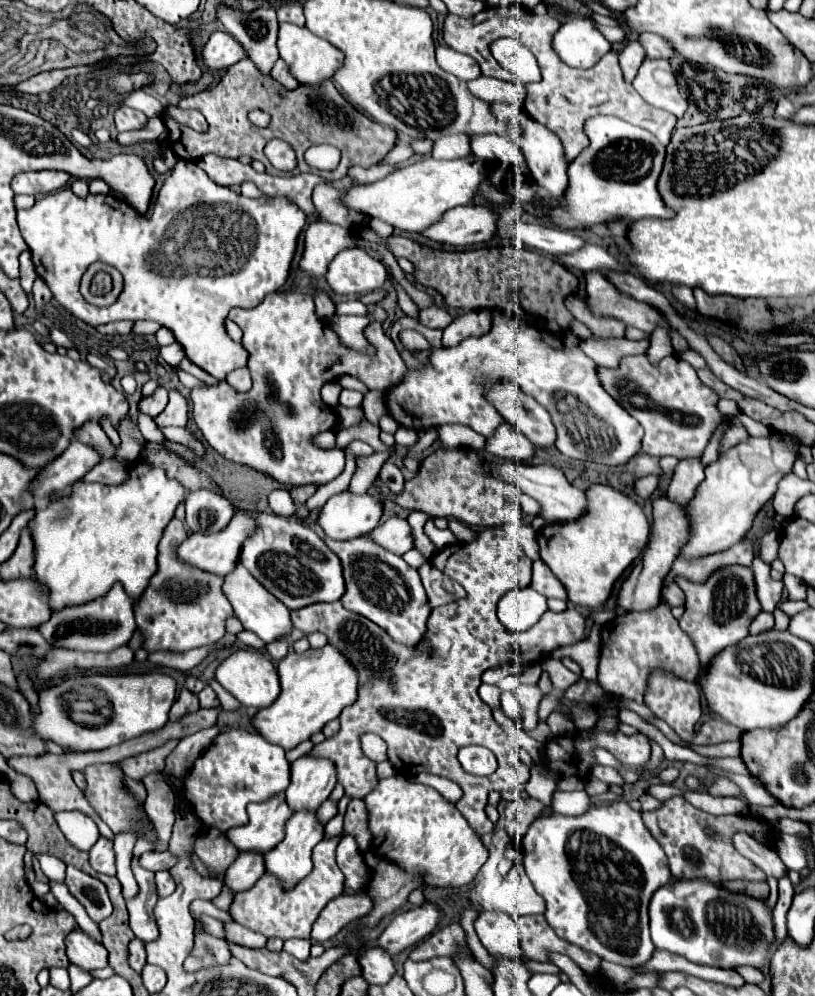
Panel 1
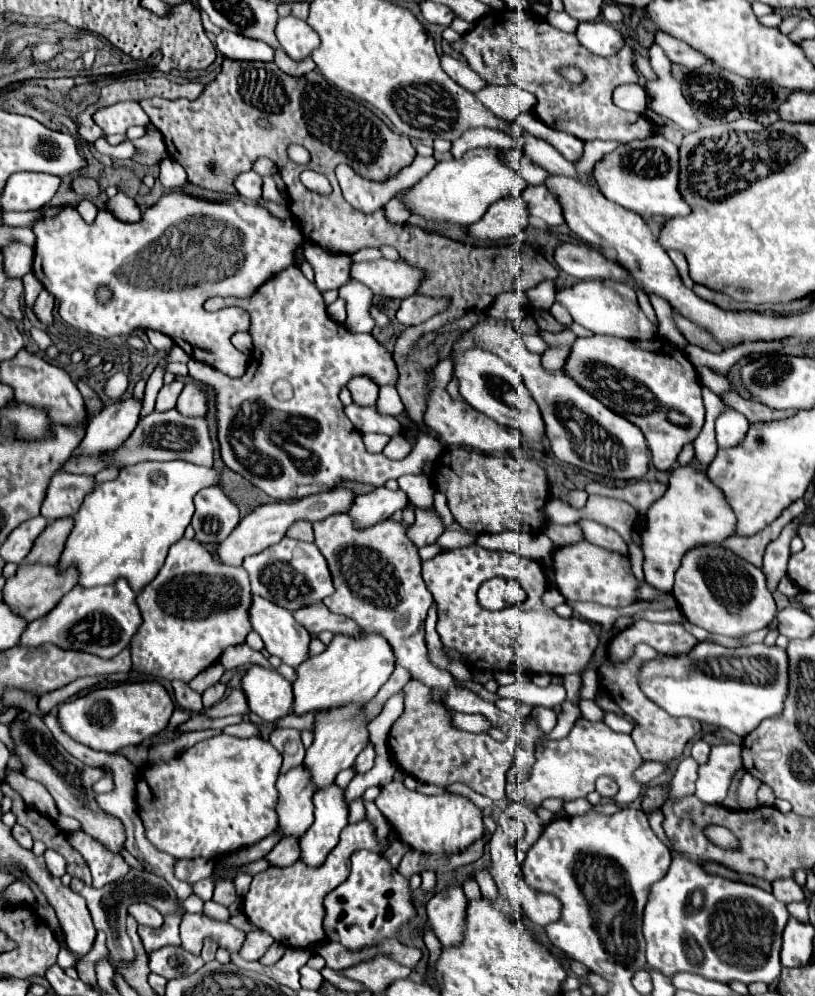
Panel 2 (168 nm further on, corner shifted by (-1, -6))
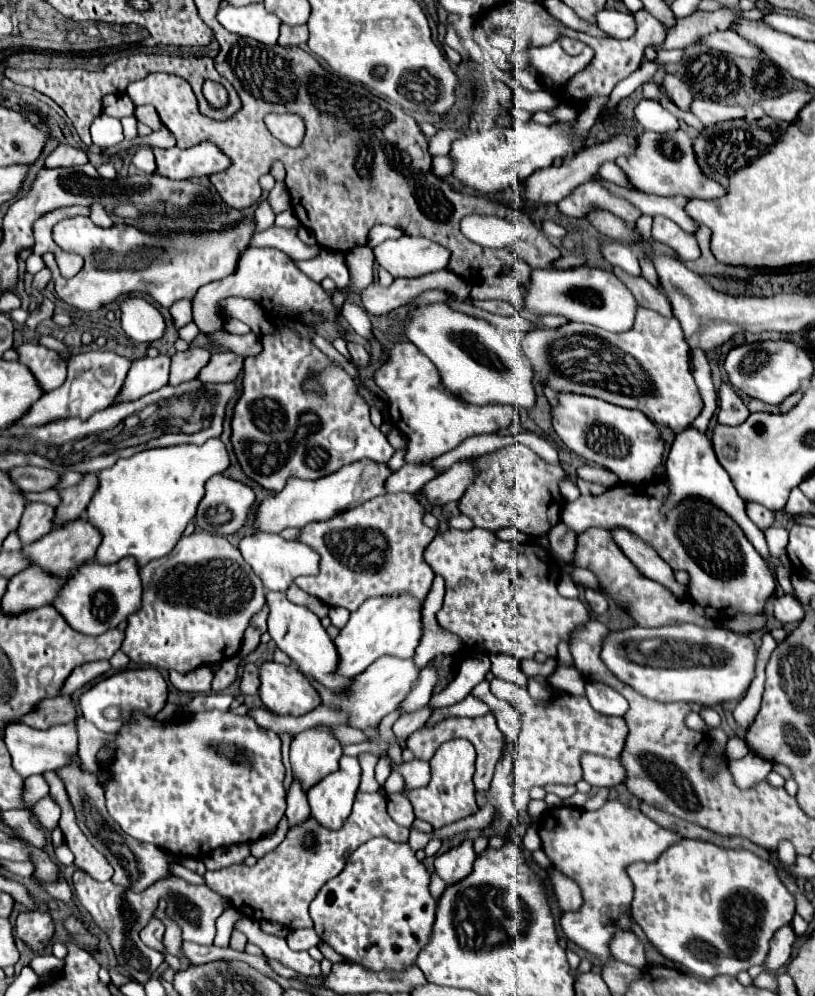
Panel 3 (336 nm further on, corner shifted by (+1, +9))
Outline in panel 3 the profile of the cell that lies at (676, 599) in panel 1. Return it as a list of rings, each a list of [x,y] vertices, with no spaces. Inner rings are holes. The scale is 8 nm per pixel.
[[[587,589],[585,591],[585,601],[589,605],[589,611],[595,615],[602,615],[609,609],[609,601],[601,591]]]

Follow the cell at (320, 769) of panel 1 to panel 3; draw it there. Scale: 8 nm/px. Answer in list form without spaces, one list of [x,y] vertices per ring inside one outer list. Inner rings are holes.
[[[383,655],[367,671],[363,671],[361,675],[357,675],[355,683],[351,685],[351,689],[347,693],[341,693],[341,695],[339,693],[327,693],[323,689],[323,685],[315,683],[313,679],[309,679],[309,681],[319,691],[321,699],[323,699],[323,705],[347,711],[351,715],[349,717],[351,719],[349,721],[351,727],[367,729],[367,727],[379,725],[379,721],[385,715],[389,715],[391,711],[395,711],[401,705],[401,701],[405,701],[405,697],[409,695],[411,687],[419,679],[419,673],[421,673],[421,669],[415,665],[413,659],[399,659],[399,657],[393,657],[393,655]]]

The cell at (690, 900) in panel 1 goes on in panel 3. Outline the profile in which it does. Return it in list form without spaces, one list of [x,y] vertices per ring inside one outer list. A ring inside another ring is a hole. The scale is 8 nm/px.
[[[683,839],[653,863],[629,865],[627,875],[635,887],[631,911],[647,939],[669,961],[681,963],[705,979],[737,975],[753,965],[763,965],[771,937],[795,915],[795,899],[779,879],[777,869],[745,849],[723,849],[707,841]]]

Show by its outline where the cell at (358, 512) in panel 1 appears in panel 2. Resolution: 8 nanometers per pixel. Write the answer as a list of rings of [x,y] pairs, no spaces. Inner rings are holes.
[[[381,486],[365,496],[357,496],[347,514],[353,520],[353,528],[371,528],[379,520],[391,518],[395,510],[401,510],[405,506],[407,496],[401,490],[393,492]]]

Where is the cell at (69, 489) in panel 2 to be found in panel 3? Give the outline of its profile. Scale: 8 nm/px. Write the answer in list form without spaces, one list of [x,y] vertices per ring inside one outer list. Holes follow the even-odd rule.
[[[25,465],[25,467],[15,467],[15,469],[9,469],[7,471],[9,479],[23,491],[47,491],[51,489],[59,475],[57,473],[51,473],[49,469],[39,469],[39,467],[31,467],[31,465]]]

